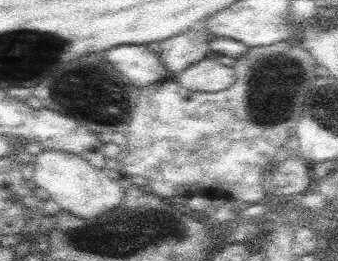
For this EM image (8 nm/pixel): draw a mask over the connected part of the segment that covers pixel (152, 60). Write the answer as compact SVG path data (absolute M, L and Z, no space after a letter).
M122 45L111 48L108 52L108 60L120 70L139 88L144 88L152 83L167 79L167 68L159 57L158 52L150 50L148 45Z

